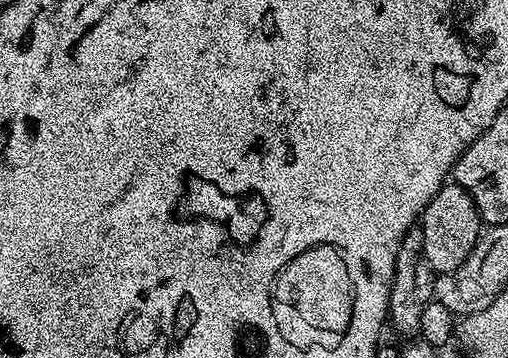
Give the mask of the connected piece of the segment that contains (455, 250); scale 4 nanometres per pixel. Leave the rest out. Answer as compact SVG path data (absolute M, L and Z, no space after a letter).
M453 181L444 183L443 188L431 198L420 216L419 226L422 229L423 252L436 274L459 268L468 259L483 231L483 222L473 197L469 197L469 193Z

